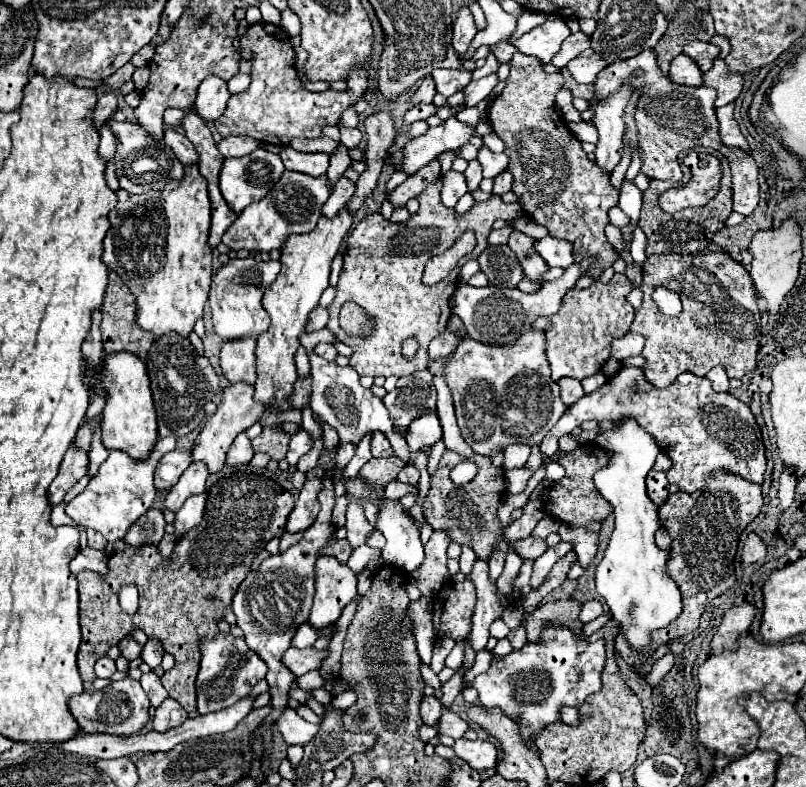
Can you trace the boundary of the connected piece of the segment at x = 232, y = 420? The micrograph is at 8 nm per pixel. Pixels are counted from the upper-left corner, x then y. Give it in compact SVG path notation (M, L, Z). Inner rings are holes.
M237 382L237 384L229 384L223 390L223 400L217 408L217 412L207 420L205 428L197 434L193 446L191 446L191 458L193 462L205 462L209 474L217 474L223 470L225 466L225 458L227 458L227 450L233 444L233 440L237 438L237 434L245 432L249 426L253 426L261 414L263 414L263 406L259 402L255 402L253 398L253 386Z

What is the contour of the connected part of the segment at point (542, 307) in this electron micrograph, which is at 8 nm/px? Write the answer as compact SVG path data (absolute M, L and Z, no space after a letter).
M587 258L585 262L571 264L565 274L559 280L549 282L549 288L541 288L535 294L523 294L517 288L497 288L497 286L485 286L485 288L473 288L467 282L461 282L453 294L453 314L459 316L465 324L467 336L483 342L483 344L509 344L517 340L525 330L531 328L533 320L539 316L551 316L559 310L561 298L565 292L575 286L575 282L595 264L593 258Z

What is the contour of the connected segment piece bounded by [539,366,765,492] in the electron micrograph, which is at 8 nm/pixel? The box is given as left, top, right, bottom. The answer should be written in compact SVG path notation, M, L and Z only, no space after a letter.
M623 366L613 378L609 378L599 390L583 396L575 406L567 408L559 422L539 444L541 452L553 456L557 452L557 440L571 434L587 420L619 420L633 416L665 452L673 466L667 472L671 484L677 484L683 492L701 490L705 476L713 470L727 470L739 474L751 482L763 482L765 472L765 448L761 430L747 404L731 396L729 392L717 394L707 378L699 378L691 372L683 372L667 388L653 388L643 370L635 366Z

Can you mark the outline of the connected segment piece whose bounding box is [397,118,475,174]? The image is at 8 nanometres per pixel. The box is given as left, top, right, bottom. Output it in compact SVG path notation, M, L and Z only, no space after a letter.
M447 118L441 126L429 128L427 134L409 140L401 150L401 162L397 166L399 172L415 174L421 166L441 156L447 150L459 150L469 142L475 128L465 126L457 118Z

